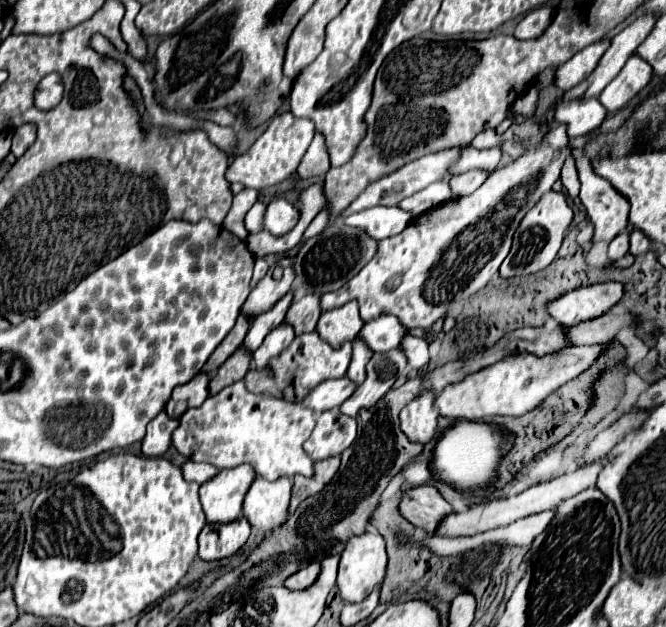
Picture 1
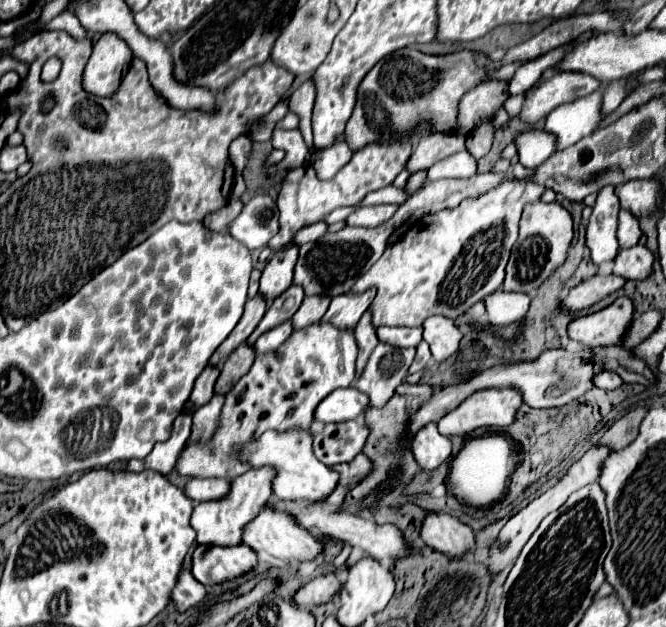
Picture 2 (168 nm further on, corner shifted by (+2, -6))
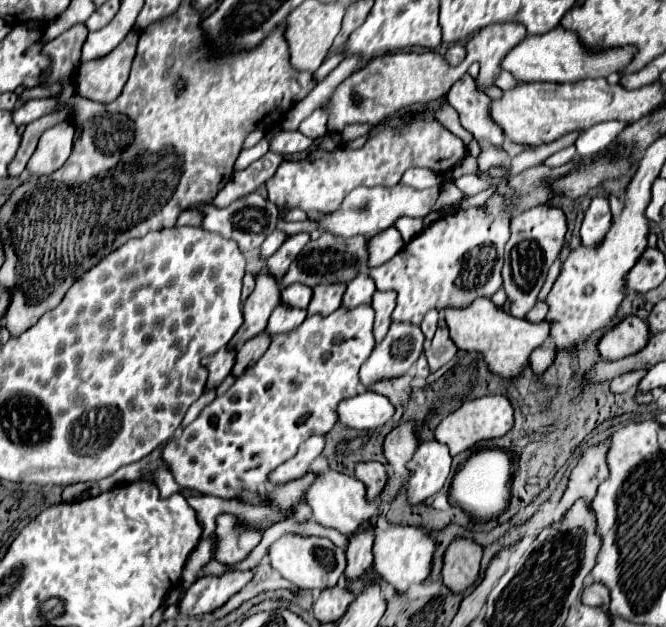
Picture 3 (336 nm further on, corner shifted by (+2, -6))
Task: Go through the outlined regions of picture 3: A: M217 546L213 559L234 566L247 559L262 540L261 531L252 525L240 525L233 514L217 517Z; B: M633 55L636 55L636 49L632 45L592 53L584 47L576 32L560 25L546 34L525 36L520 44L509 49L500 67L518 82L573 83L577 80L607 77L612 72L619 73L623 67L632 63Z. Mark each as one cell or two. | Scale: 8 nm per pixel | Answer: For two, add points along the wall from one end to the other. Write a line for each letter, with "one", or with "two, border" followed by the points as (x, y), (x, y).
A: one
B: one

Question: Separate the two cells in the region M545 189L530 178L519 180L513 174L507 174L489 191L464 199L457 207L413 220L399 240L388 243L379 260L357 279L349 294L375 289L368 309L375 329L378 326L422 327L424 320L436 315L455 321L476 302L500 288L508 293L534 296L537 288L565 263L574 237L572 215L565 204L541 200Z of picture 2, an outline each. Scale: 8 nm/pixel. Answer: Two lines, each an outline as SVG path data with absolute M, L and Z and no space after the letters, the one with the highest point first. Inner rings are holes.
M507 174L489 191L464 199L457 207L413 220L399 240L388 243L379 260L357 279L349 294L357 295L370 288L375 289L368 309L375 329L378 326L422 327L424 320L436 315L455 321L476 302L481 302L502 287L505 267L518 239L522 210L527 203L540 200L545 189L530 178L519 180L513 174Z
M538 200L527 203L522 210L518 225L518 239L505 267L505 278L502 291L522 293L534 296L537 288L548 280L567 258L574 237L573 218L566 210L565 204L554 201L551 203Z

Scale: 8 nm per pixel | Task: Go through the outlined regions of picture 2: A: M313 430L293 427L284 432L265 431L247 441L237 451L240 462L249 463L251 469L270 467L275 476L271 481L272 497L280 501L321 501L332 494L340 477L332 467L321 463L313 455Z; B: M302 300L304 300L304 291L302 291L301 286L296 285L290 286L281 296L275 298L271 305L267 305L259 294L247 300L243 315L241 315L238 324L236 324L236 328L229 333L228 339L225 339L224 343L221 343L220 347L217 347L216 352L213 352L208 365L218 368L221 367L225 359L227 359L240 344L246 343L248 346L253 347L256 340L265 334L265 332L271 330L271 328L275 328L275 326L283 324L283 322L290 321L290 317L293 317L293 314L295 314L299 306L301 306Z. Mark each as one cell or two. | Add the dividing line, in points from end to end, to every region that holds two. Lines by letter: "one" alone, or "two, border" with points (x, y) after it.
A: one
B: two, border (268, 305), (260, 320), (246, 338), (246, 342)

